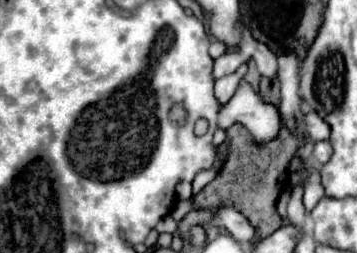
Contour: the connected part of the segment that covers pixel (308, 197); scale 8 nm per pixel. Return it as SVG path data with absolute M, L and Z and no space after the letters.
M313 171L309 183L305 185L305 193L303 193L305 211L309 213L321 199L323 199L323 187L319 187L319 175L315 175L315 171Z

